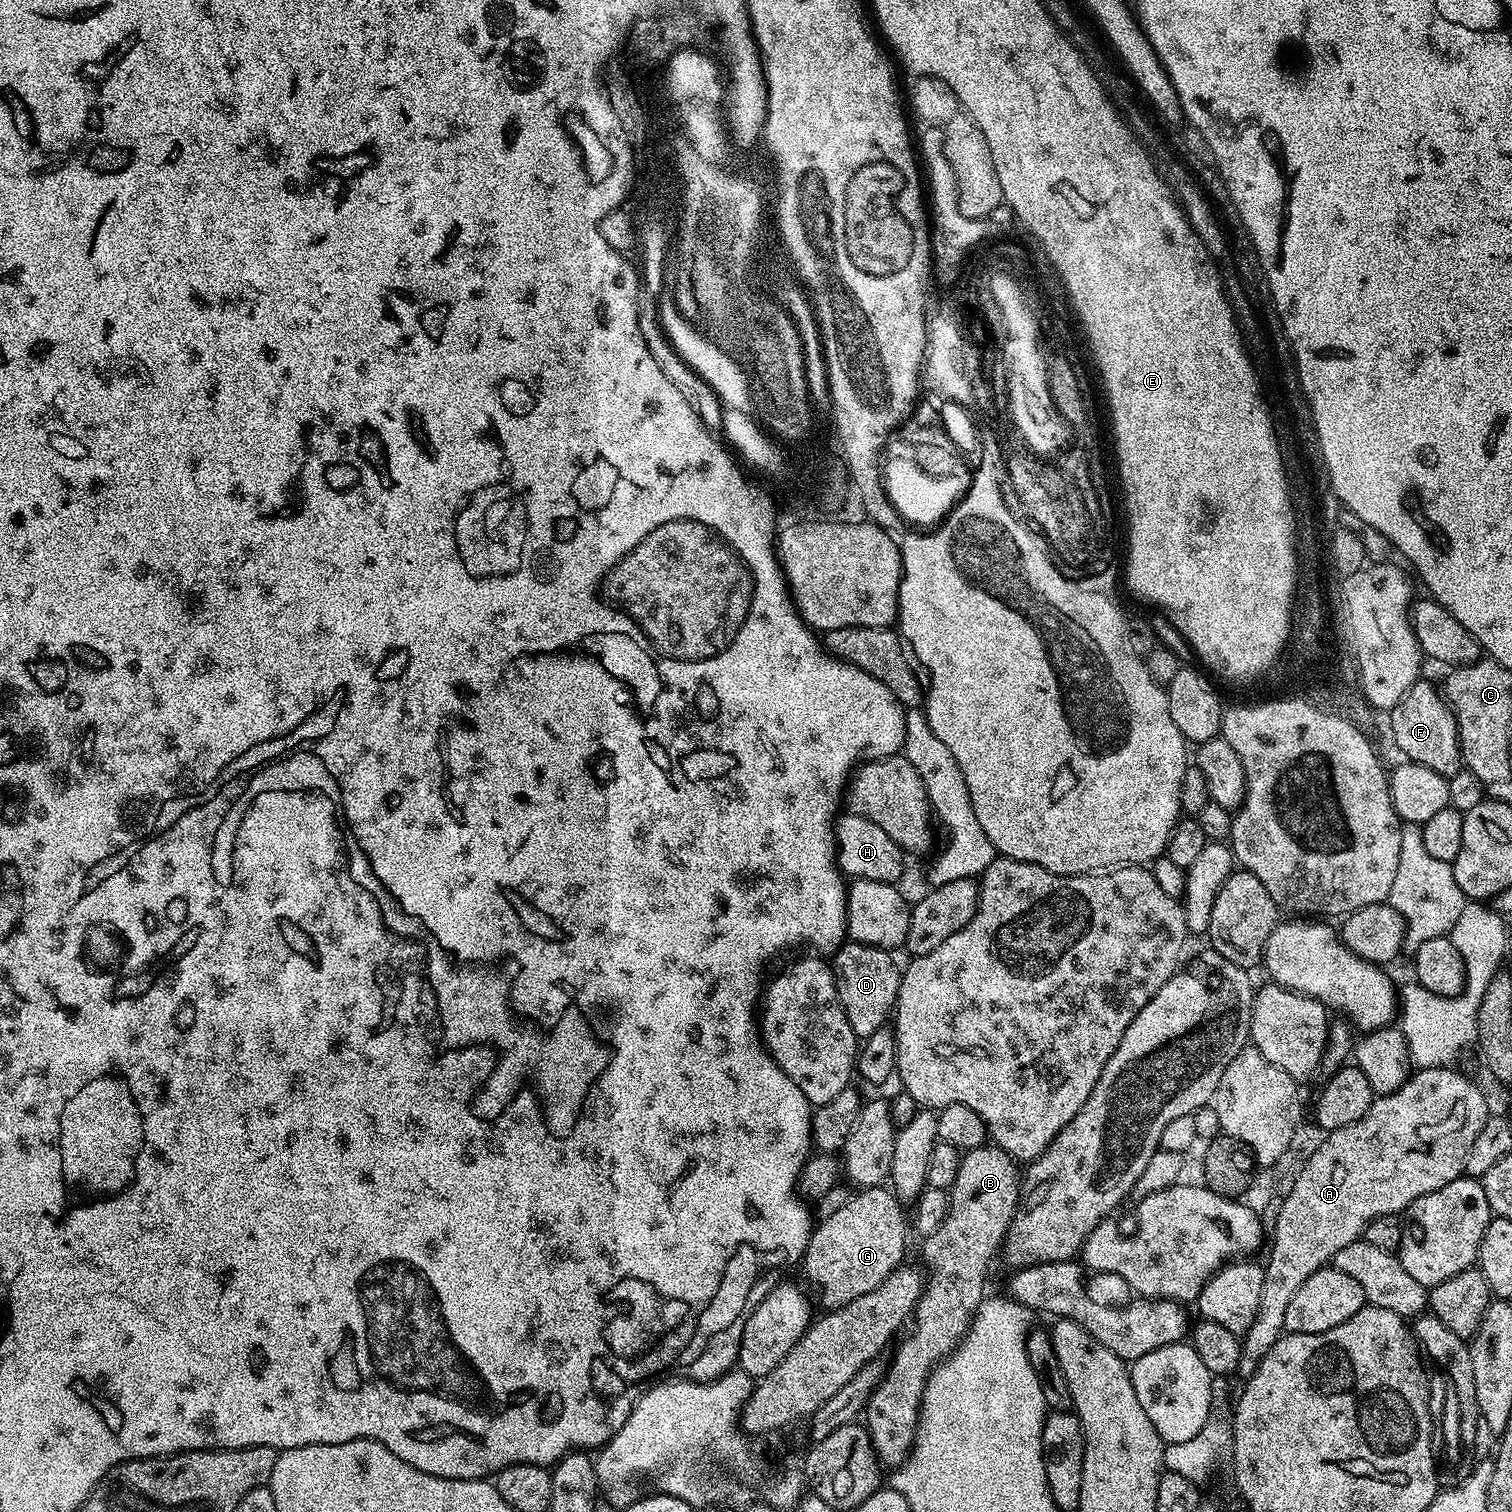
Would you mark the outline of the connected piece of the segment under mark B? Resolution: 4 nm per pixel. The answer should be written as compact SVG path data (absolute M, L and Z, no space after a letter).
M985 1146L982 1148L969 1148L960 1157L960 1165L958 1166L958 1178L954 1178L951 1189L948 1192L948 1213L942 1222L942 1226L938 1226L938 1230L934 1230L934 1234L923 1237L922 1244L924 1244L924 1260L928 1263L926 1267L926 1283L924 1291L920 1293L920 1301L916 1304L916 1311L914 1313L914 1324L916 1320L916 1332L912 1332L900 1345L896 1348L896 1353L892 1356L892 1361L889 1359L886 1364L886 1371L884 1377L880 1379L880 1383L872 1389L872 1396L868 1399L868 1406L862 1413L863 1423L868 1430L868 1436L872 1440L872 1448L876 1452L876 1458L881 1465L887 1466L889 1469L896 1470L903 1465L910 1453L912 1453L912 1444L916 1441L916 1423L920 1421L920 1399L924 1397L924 1387L928 1381L928 1376L932 1369L942 1361L951 1356L953 1350L960 1345L964 1335L968 1332L969 1326L972 1324L972 1319L976 1316L980 1304L986 1299L986 1292L984 1292L984 1279L988 1276L988 1263L992 1260L992 1255L1001 1251L1004 1238L1008 1235L1008 1228L1012 1225L1012 1219L1020 1206L1020 1197L1022 1195L1022 1172L1018 1167L1017 1161L1012 1156L1003 1151L997 1146Z

